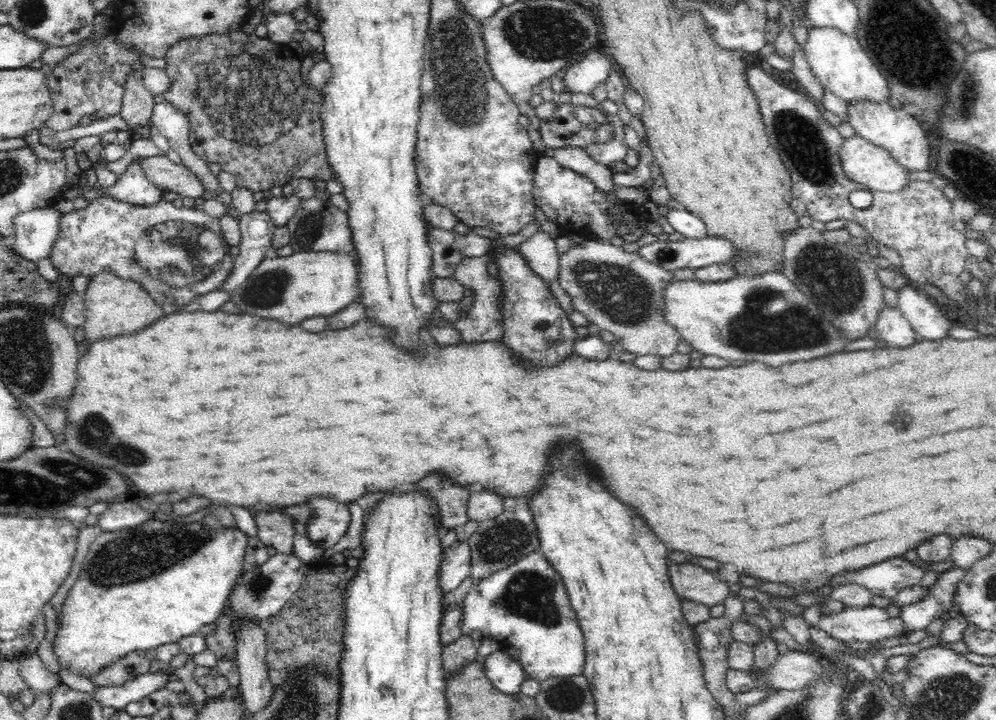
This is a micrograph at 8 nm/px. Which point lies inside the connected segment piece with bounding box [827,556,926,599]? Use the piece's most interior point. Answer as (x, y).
(886, 579)

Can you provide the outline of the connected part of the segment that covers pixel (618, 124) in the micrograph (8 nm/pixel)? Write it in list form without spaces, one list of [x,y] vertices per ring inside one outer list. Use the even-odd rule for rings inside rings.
[[[607,115],[614,126],[614,136],[608,142],[592,143],[585,146],[588,156],[596,165],[608,168],[611,162],[624,161],[628,154],[628,145],[624,141],[624,123],[618,115]]]

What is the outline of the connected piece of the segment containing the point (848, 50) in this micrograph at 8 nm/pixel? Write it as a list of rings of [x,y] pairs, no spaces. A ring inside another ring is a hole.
[[[812,27],[807,33],[805,55],[811,72],[826,87],[844,99],[846,104],[856,101],[874,101],[876,104],[893,102],[887,80],[866,55],[855,36],[848,36],[840,29]]]

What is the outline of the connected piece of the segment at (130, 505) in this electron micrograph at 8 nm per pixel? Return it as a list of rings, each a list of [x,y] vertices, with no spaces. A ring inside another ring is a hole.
[[[117,500],[98,515],[98,520],[103,532],[115,532],[140,527],[152,520],[152,515],[134,502]]]

